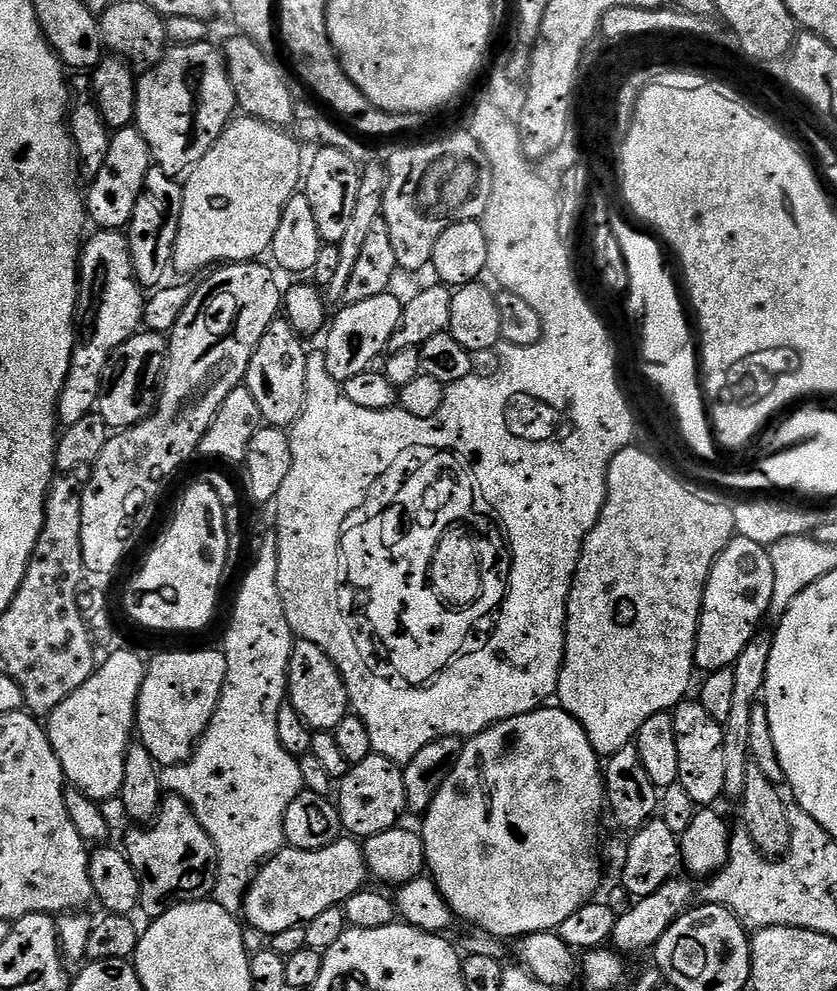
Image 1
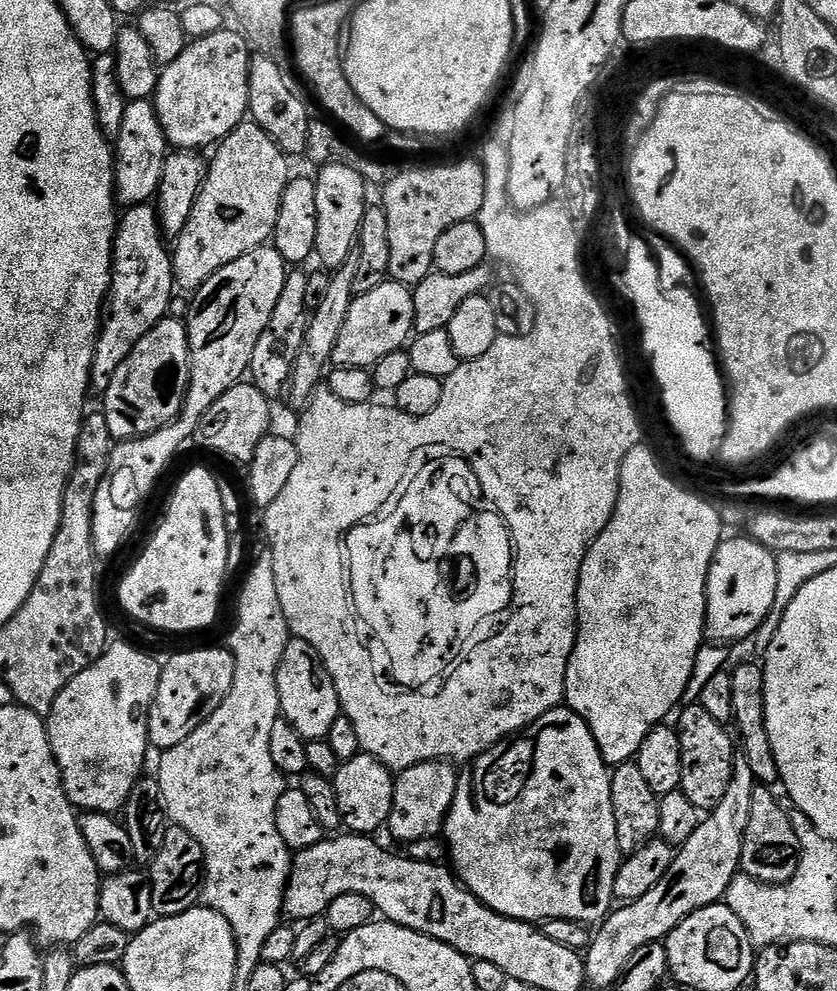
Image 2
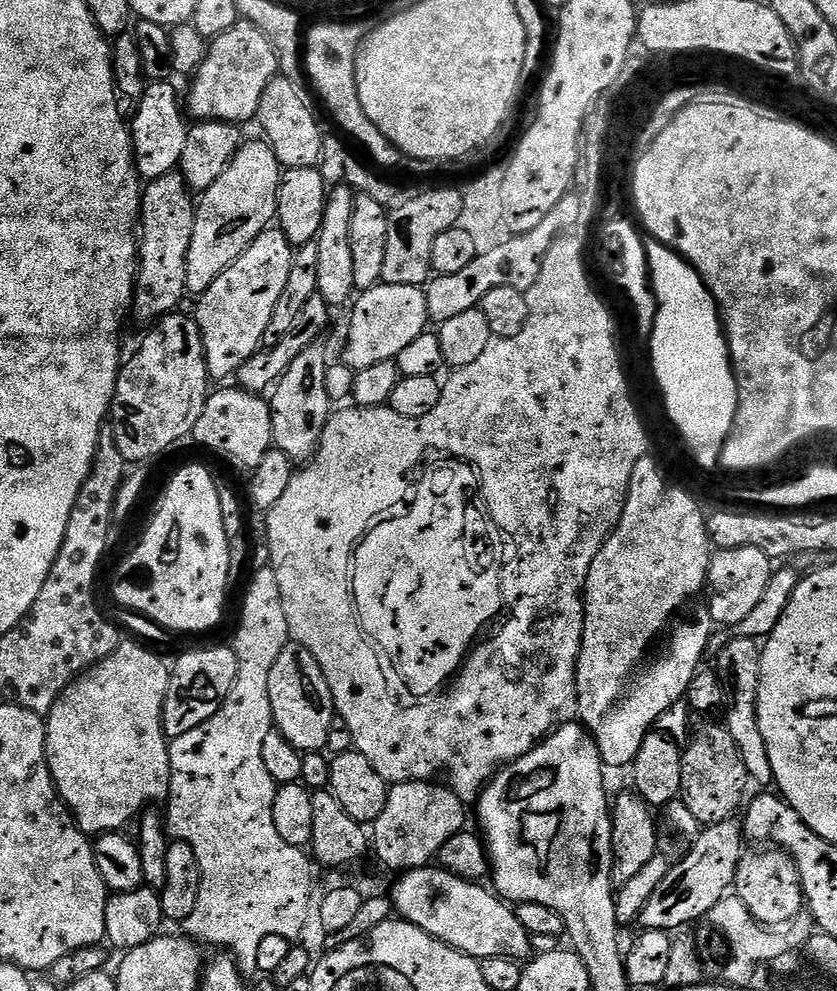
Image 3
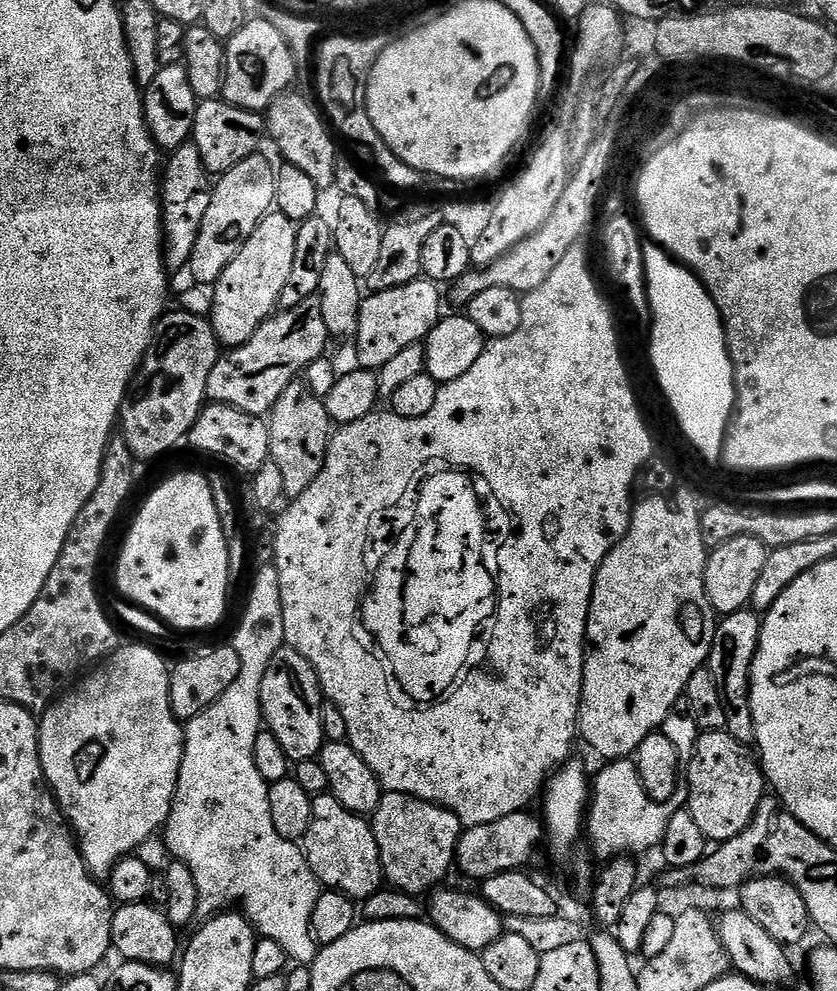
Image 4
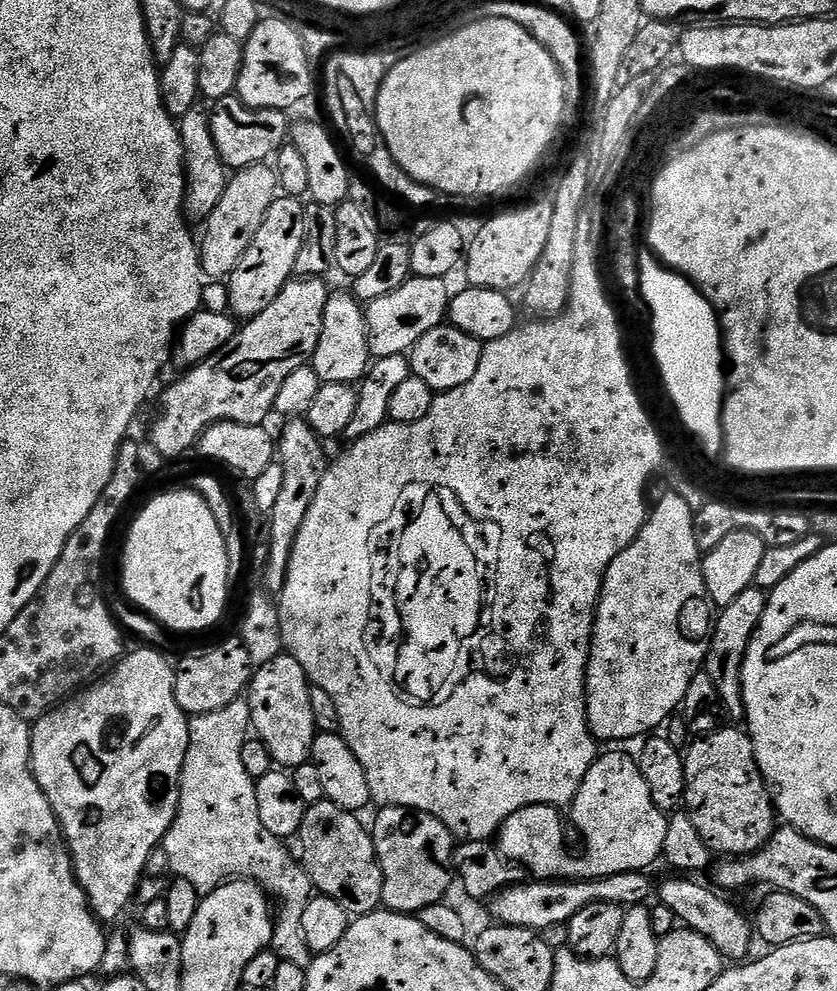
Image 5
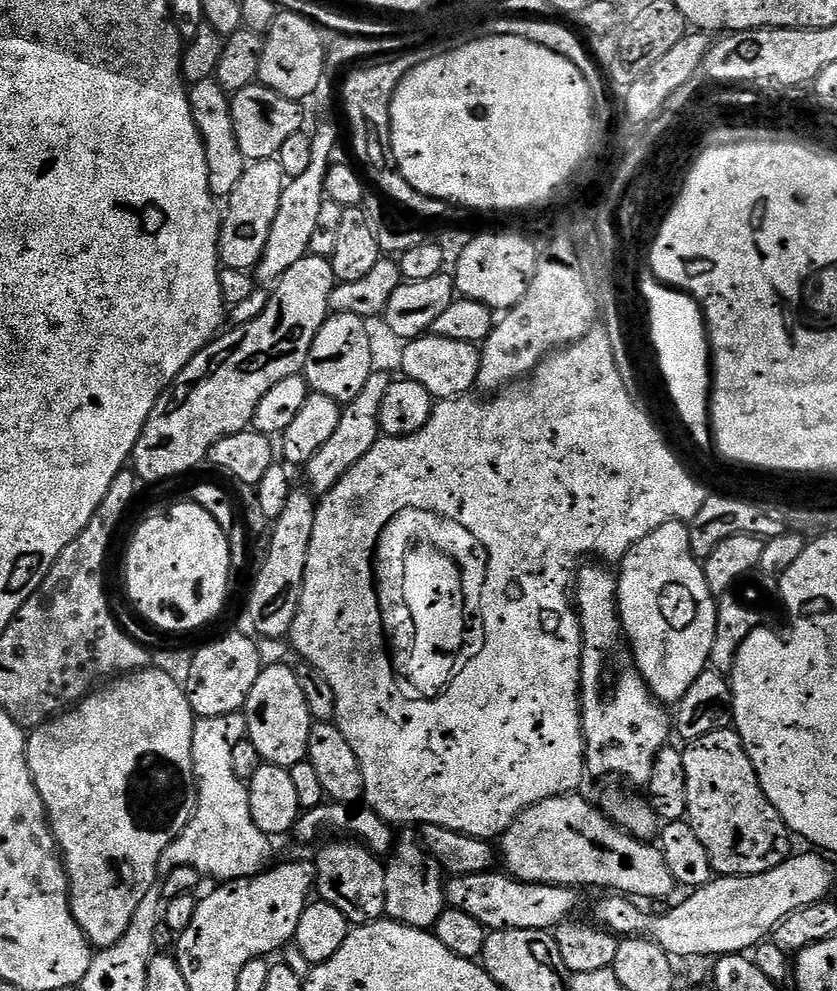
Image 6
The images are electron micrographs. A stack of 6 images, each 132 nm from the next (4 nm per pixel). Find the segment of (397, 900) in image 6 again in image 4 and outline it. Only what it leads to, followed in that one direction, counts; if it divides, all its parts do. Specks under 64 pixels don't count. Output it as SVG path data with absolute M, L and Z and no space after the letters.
M384 792L380 805L371 813L370 823L377 838L383 879L391 887L400 892L428 894L448 871L453 871L462 825L449 808L401 792Z

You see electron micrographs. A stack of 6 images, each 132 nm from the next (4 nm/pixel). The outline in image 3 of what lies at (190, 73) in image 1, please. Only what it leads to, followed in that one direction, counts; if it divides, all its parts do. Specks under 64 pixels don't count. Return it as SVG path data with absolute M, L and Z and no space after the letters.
M241 19L226 34L216 37L208 45L202 66L191 77L192 89L186 92L186 112L201 120L226 120L229 124L243 125L243 120L256 120L256 111L262 102L266 86L278 74L276 51L272 43L246 19Z

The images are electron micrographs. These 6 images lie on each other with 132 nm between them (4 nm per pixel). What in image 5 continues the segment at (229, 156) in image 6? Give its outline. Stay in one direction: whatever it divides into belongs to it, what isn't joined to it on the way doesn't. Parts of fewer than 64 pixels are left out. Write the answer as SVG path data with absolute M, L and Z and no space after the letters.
M197 106L188 110L184 116L179 117L178 127L184 151L184 215L193 225L200 226L208 221L210 214L214 214L214 206L222 202L222 194L226 194L230 179L230 169L222 162L218 146L214 146L214 134L210 130L210 112L207 107Z

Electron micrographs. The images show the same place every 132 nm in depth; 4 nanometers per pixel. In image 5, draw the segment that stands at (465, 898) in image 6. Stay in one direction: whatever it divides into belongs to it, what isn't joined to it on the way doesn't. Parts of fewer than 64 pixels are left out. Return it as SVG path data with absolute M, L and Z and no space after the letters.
M647 871L627 872L626 874L614 874L607 876L601 880L536 880L532 884L524 884L525 882L517 882L491 897L493 921L507 924L510 928L530 928L533 930L545 930L544 928L556 928L567 925L570 918L574 918L574 914L578 914L578 910L582 910L582 906L590 906L598 902L610 902L611 904L619 904L621 906L636 906L648 895L653 895L654 884L652 888L652 880L648 877Z

